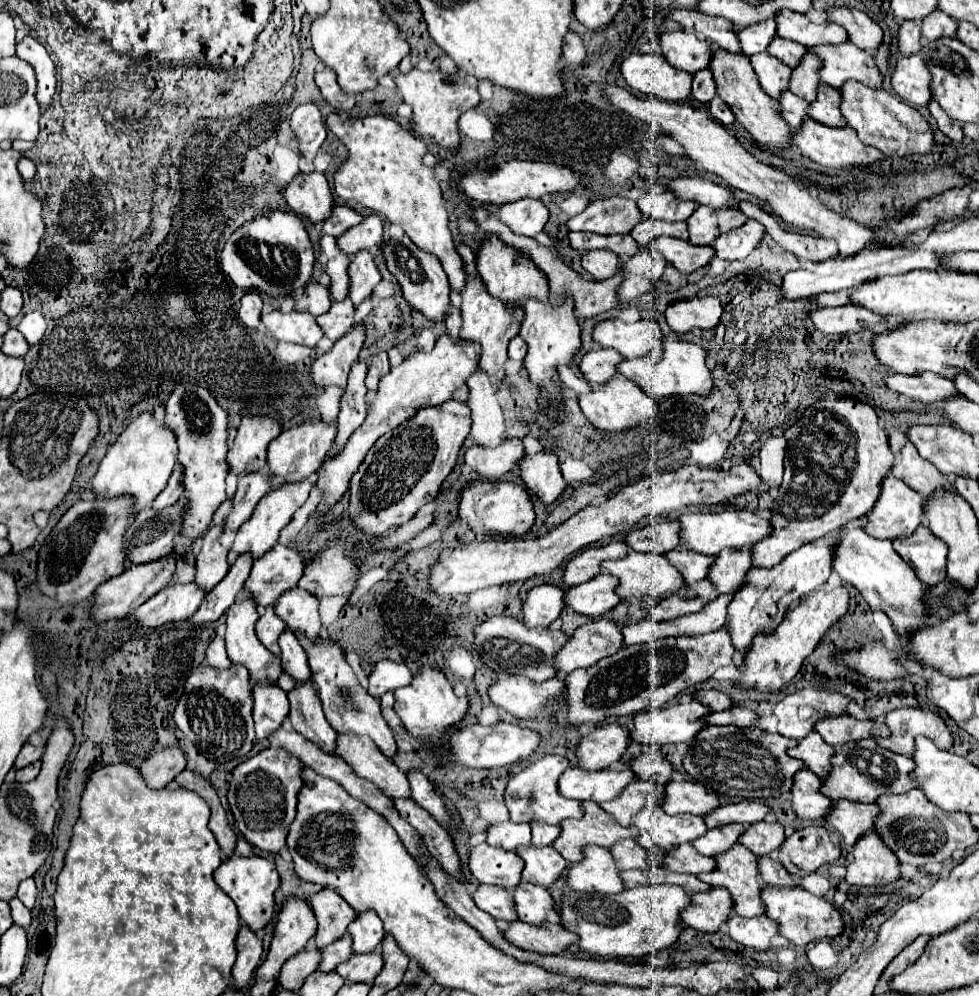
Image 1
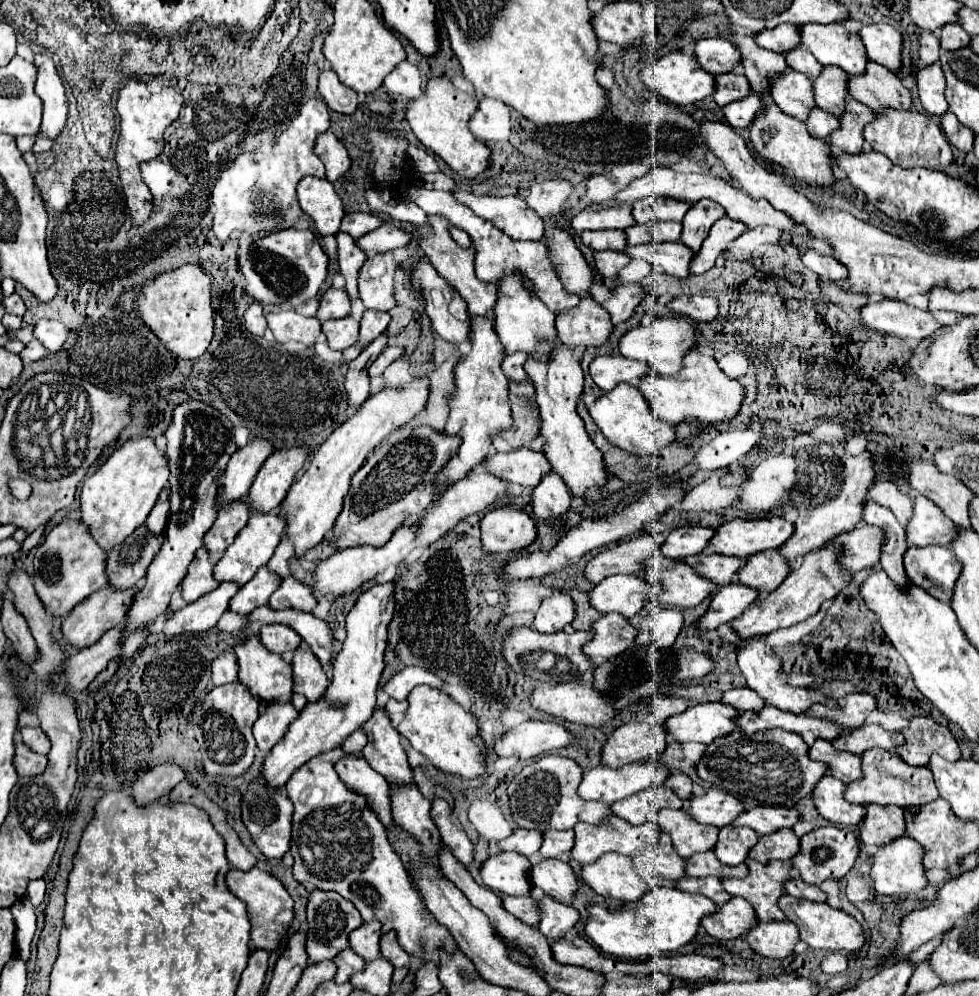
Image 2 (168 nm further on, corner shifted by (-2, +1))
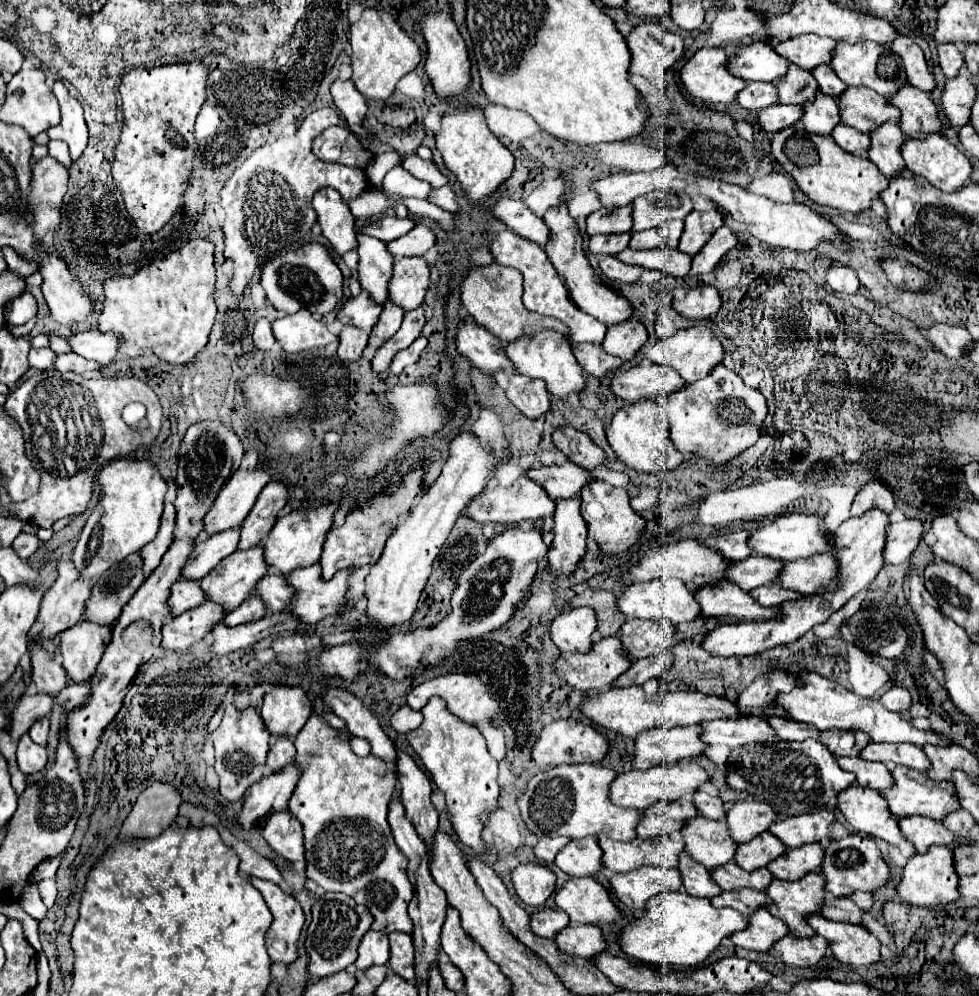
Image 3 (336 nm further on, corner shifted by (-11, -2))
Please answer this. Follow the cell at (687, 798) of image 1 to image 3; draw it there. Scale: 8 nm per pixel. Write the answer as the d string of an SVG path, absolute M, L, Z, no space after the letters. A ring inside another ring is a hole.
M735 801L729 811L725 811L725 821L729 835L735 843L745 843L757 833L767 831L767 827L777 819L777 813L771 805L757 801Z

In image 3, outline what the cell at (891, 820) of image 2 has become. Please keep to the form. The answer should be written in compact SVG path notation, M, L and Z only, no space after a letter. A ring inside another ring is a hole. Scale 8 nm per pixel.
M899 817L897 819L901 835L913 843L917 853L925 853L929 845L947 845L951 847L955 841L961 841L959 837L951 835L939 821L927 819L927 817Z

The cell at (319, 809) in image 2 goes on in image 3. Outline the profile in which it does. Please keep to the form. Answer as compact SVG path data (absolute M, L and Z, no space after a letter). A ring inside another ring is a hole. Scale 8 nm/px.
M315 713L297 733L295 747L303 775L289 799L289 811L303 823L307 879L367 905L373 915L371 929L413 933L407 913L413 885L407 879L405 855L399 853L387 823L387 805L397 783L393 765L375 755L357 757L349 747L349 735L329 727Z

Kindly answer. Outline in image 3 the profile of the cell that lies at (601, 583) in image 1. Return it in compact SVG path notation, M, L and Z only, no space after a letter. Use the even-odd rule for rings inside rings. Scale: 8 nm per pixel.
M655 579L655 581L645 581L645 583L633 583L625 587L621 597L617 599L617 607L629 619L653 619L653 621L667 619L671 623L691 621L699 617L699 611L701 611L693 593L685 587L683 581L677 581L677 579L669 579L669 581Z

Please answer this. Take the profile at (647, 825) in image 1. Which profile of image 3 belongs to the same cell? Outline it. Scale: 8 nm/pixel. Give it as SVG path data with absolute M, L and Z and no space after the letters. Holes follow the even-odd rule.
M703 815L685 821L681 835L685 841L685 851L707 869L725 865L733 859L733 853L737 849L735 841L725 829L725 821L715 821Z

